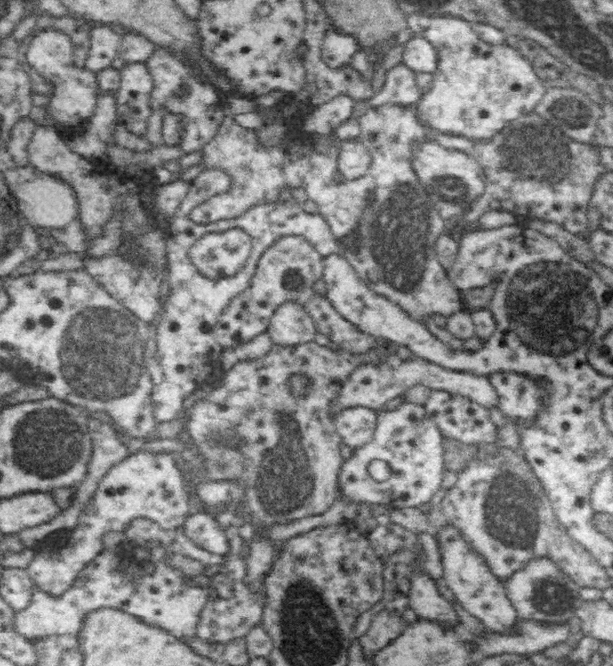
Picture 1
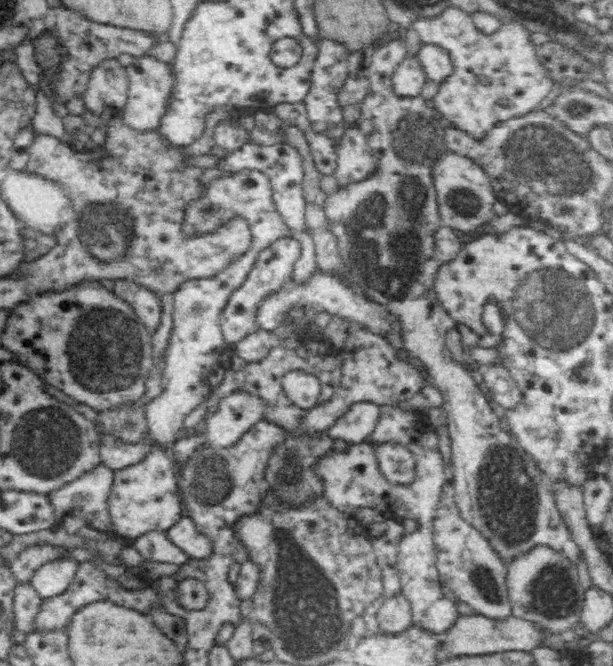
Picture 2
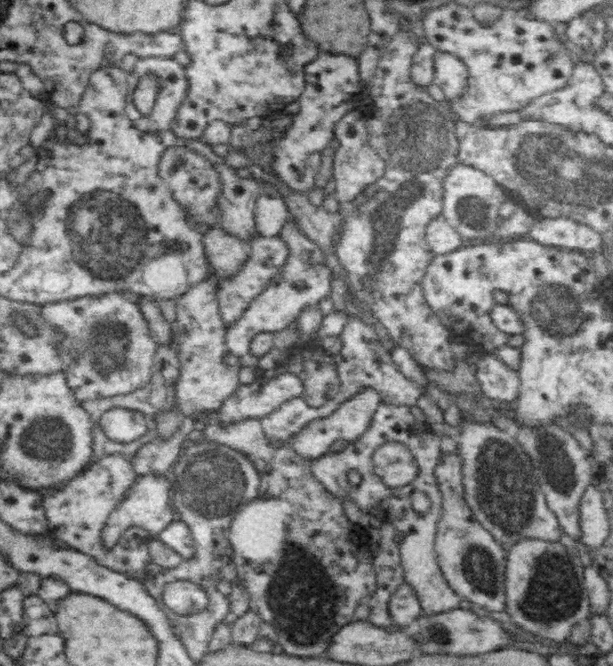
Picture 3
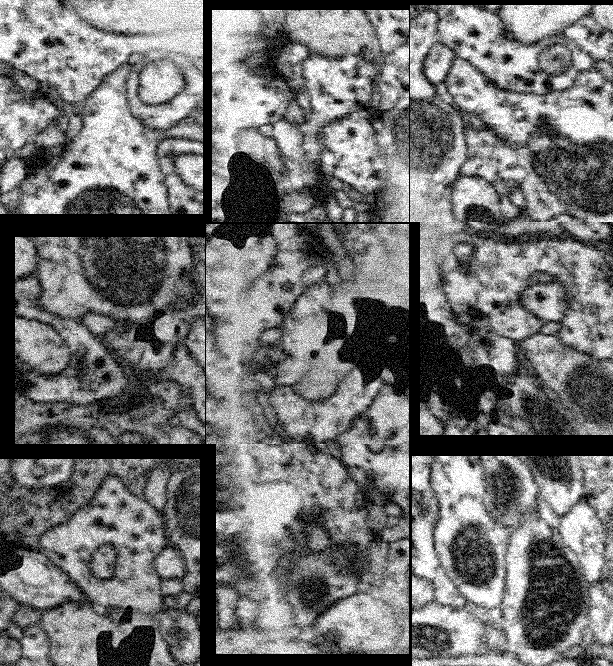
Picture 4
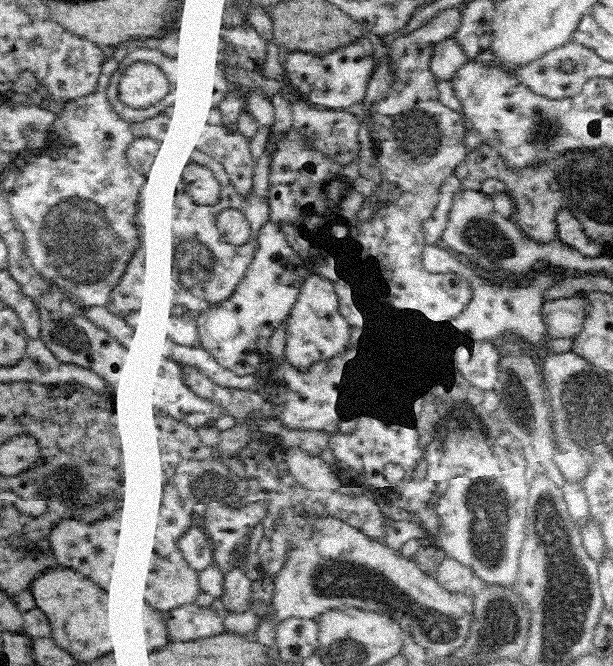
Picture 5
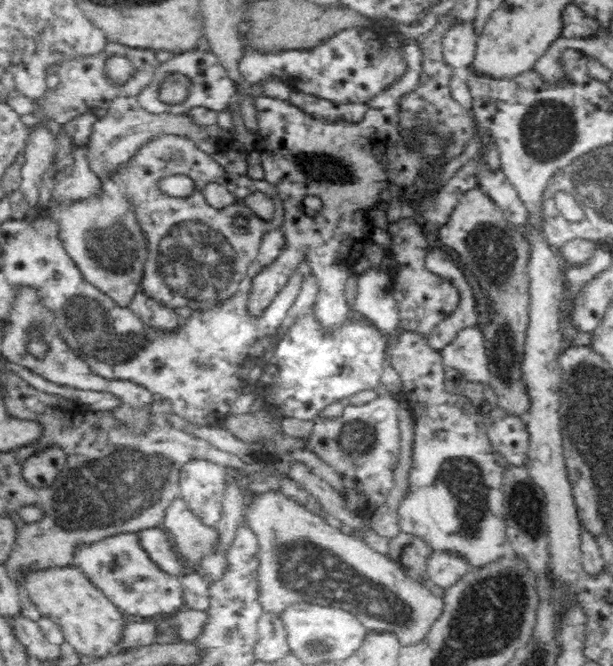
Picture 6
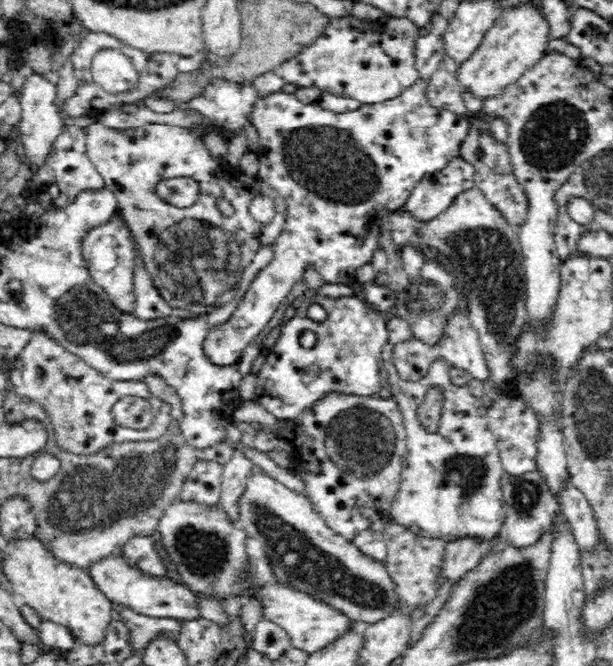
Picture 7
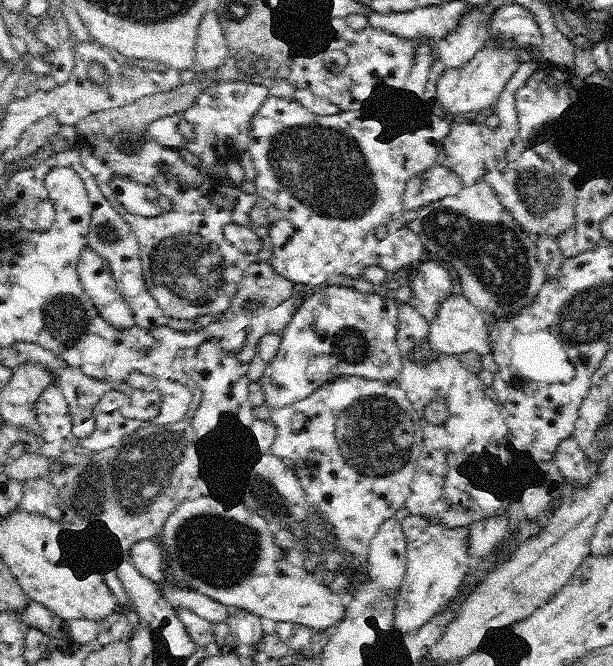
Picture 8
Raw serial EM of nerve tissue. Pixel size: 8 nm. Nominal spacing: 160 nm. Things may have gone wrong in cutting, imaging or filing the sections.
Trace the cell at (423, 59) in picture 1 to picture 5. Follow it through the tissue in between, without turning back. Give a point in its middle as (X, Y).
(528, 130)

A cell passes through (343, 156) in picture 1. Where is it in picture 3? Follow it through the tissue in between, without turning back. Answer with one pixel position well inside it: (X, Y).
(355, 165)

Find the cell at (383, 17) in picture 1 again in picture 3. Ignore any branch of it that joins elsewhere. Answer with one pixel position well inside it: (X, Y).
(338, 22)

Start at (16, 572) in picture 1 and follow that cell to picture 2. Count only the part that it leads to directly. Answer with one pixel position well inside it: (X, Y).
(28, 604)

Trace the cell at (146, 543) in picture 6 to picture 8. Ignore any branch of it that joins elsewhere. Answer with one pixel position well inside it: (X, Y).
(147, 556)

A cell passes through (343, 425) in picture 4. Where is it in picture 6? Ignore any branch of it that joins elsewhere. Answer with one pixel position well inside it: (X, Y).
(311, 368)

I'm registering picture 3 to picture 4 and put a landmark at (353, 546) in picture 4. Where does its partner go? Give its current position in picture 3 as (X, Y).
(343, 564)

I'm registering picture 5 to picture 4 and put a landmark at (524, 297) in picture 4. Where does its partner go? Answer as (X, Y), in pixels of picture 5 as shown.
(514, 315)

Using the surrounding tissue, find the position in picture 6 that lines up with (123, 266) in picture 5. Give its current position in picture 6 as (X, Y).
(149, 267)

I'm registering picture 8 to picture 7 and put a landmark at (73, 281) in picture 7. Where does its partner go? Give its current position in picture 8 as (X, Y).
(61, 288)

